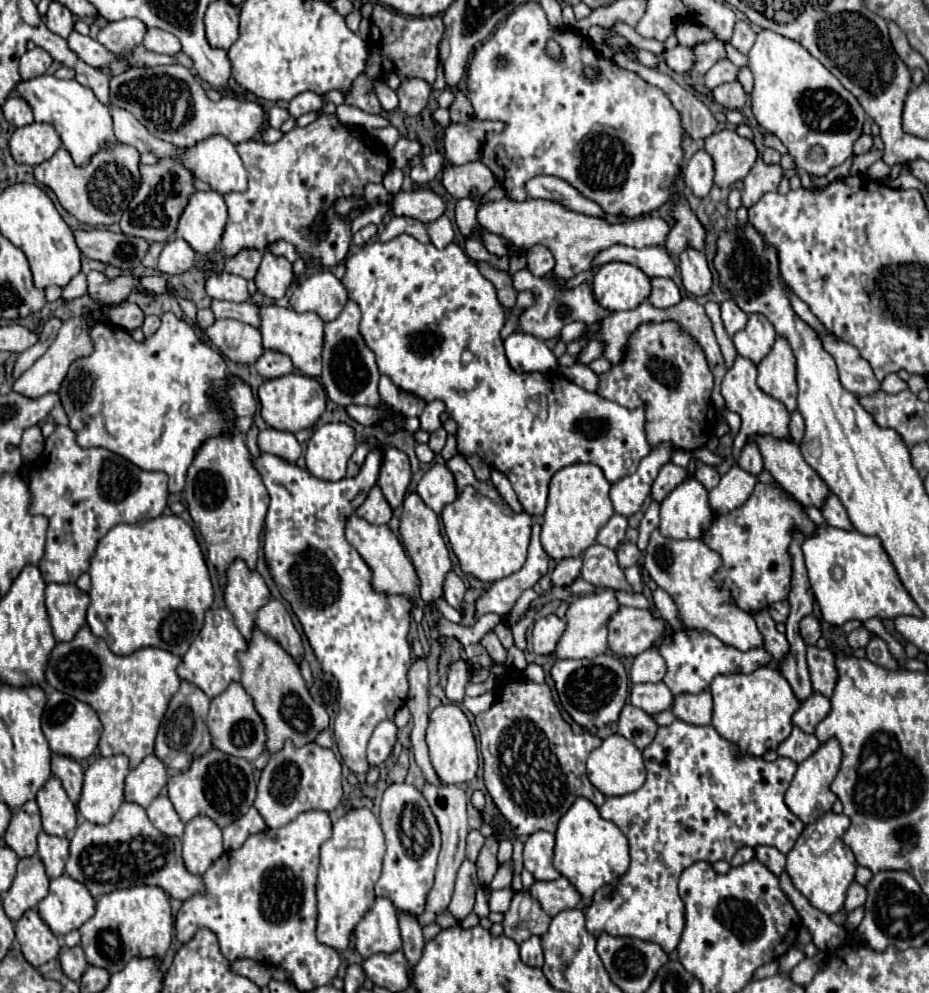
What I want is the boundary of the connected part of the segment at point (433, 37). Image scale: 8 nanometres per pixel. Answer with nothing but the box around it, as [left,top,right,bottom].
[344,4,444,114]

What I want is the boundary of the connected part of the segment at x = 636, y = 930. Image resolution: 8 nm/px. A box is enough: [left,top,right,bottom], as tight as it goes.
[584,720,802,954]

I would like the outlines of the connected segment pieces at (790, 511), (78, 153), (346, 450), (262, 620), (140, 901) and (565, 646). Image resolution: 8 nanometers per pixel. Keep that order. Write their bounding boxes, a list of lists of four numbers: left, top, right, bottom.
[[702,482,814,614],[14,74,116,164],[306,422,356,480],[256,596,304,662],[80,886,173,974],[556,588,620,658]]

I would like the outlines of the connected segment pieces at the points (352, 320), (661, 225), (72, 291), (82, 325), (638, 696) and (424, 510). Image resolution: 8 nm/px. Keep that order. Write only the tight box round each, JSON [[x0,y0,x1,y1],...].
[[322,300,382,408],[478,198,670,280],[62,272,88,300],[12,316,94,398],[630,682,674,714],[400,492,452,604]]

